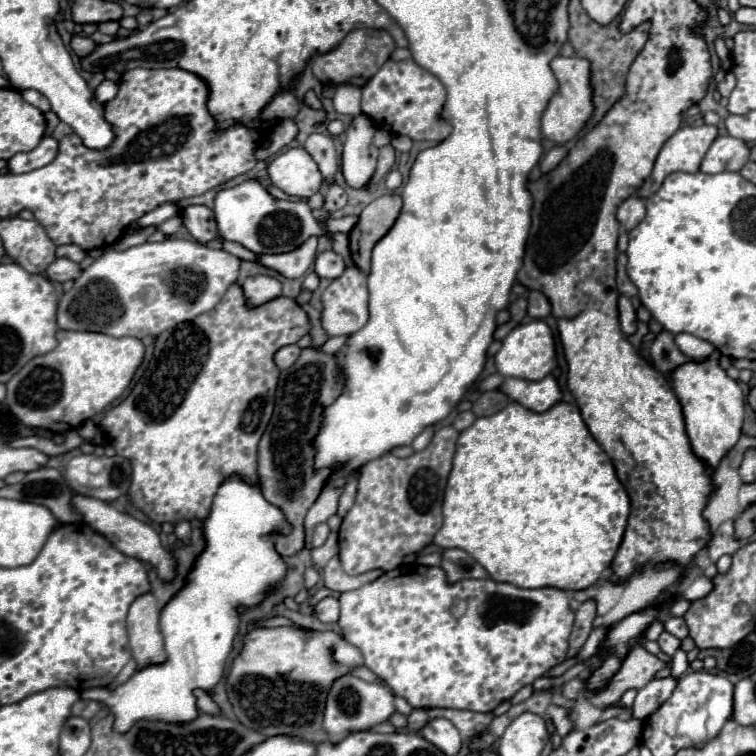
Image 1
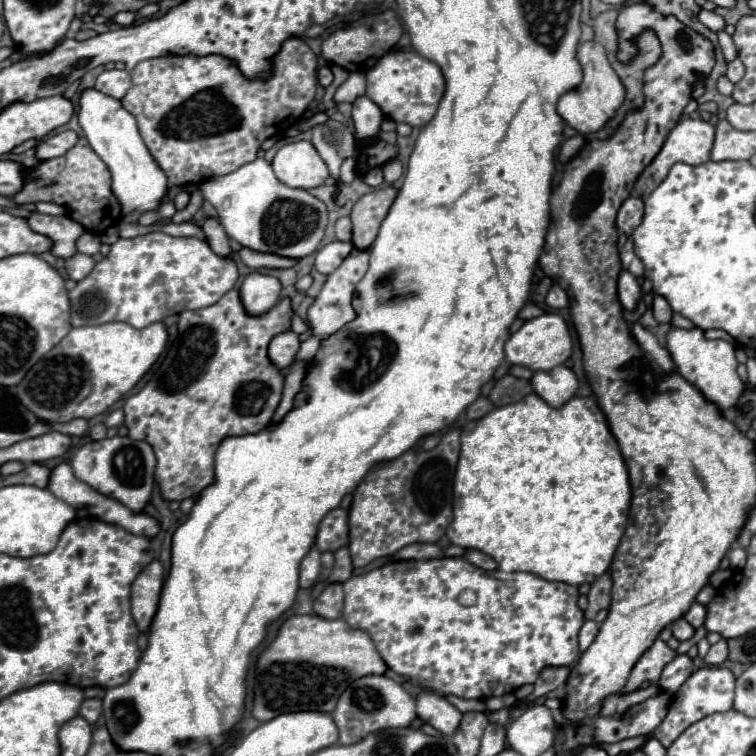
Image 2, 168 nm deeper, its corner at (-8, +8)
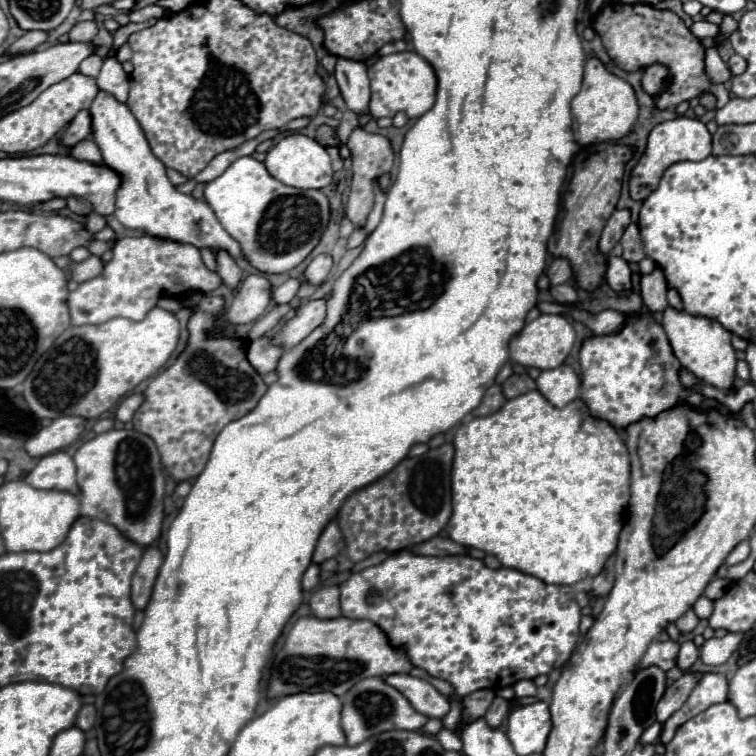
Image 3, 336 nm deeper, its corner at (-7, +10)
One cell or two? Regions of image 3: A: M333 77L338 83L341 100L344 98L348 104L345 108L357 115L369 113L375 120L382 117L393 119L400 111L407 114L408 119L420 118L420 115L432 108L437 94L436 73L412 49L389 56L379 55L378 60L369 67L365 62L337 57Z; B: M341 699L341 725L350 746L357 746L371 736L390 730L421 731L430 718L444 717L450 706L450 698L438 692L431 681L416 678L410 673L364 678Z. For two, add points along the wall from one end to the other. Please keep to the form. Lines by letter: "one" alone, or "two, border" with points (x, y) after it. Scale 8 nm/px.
A: two, border (367, 67), (366, 72), (370, 88), (368, 97), (369, 112)
B: two, border (383, 677), (389, 685), (394, 687), (417, 711), (428, 719)

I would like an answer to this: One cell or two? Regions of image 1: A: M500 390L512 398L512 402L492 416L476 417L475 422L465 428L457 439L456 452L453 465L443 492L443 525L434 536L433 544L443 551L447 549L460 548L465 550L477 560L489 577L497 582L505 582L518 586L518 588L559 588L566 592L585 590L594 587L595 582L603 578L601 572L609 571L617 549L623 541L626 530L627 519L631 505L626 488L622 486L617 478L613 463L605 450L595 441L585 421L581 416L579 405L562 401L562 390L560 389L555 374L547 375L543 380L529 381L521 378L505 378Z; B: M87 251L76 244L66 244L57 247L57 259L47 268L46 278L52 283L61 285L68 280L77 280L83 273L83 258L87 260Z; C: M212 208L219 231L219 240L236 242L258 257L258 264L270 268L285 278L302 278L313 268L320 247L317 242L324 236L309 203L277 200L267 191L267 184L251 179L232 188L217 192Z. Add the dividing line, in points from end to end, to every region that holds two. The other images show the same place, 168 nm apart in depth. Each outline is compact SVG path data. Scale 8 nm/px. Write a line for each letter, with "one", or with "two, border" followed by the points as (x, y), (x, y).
A: two, border (512, 401), (520, 402), (537, 412), (548, 410), (555, 403), (561, 401)
B: two, border (57, 258), (68, 257), (82, 264)
C: two, border (319, 238), (317, 236), (309, 237), (291, 251), (262, 254), (258, 257)

